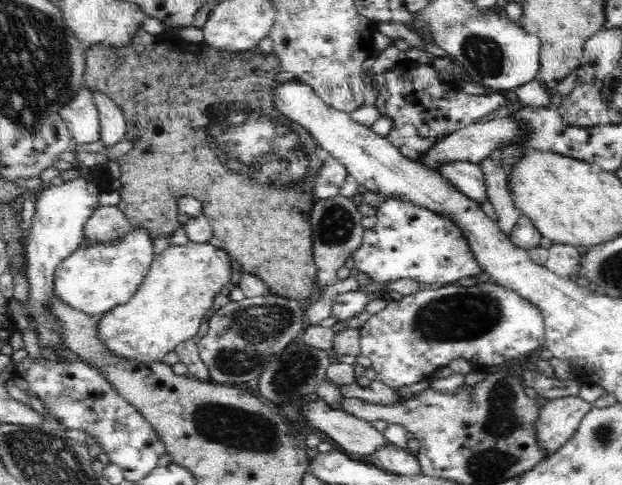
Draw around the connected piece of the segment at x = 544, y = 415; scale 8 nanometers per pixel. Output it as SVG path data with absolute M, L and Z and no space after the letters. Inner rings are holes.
M578 395L551 399L540 407L534 426L537 442L547 452L547 457L567 444L592 407L592 403L585 402Z

